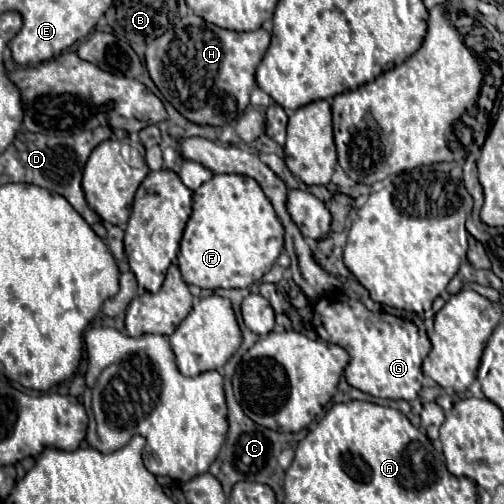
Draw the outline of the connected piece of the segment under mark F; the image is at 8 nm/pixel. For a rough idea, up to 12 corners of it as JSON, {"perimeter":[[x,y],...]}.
{"perimeter":[[261,186],[193,192],[177,264],[199,288],[249,288],[283,252]]}

